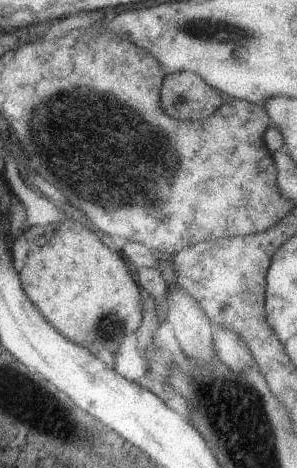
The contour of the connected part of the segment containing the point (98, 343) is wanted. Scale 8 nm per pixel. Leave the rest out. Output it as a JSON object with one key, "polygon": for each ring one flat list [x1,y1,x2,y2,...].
{"polygon":[[67,220,63,224,33,226,23,236,27,238,27,253,18,277,23,292,33,302,33,306,67,340,83,346,94,355,99,350,107,350,109,354,115,355,123,336,139,328,143,308,138,284,117,250,111,252,97,240,93,232,73,220]]}

